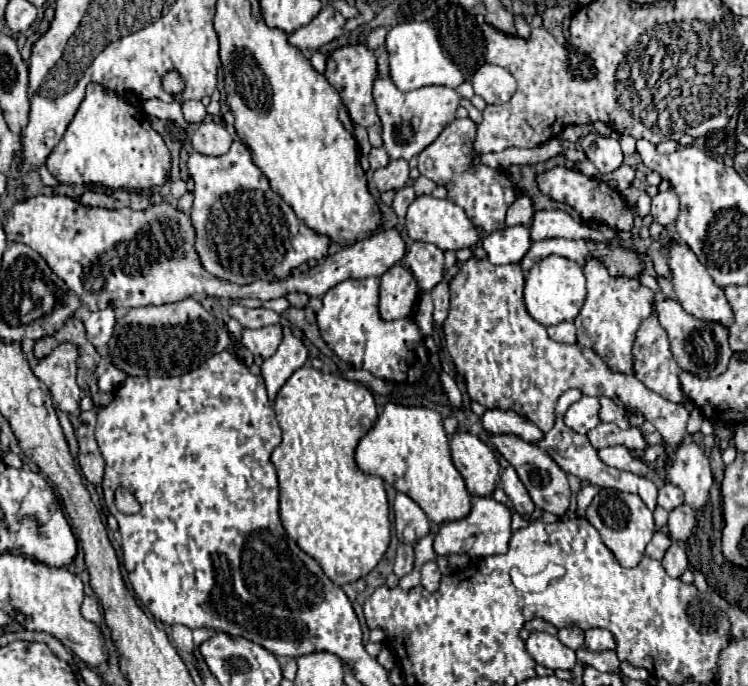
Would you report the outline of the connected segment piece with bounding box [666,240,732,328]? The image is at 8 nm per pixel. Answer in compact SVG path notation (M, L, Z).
M670 240L668 246L666 246L666 262L668 262L670 274L672 274L672 286L674 286L676 298L682 304L682 308L688 314L696 316L696 318L714 320L714 322L720 322L726 328L730 328L730 324L732 324L732 308L726 302L726 298L724 298L724 290L718 288L712 282L712 276L708 274L708 270L704 268L704 264L700 264L700 260L696 258L696 254L686 244Z

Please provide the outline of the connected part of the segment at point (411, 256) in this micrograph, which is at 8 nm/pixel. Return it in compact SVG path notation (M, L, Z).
M412 242L404 260L422 292L430 292L444 278L444 252L434 244Z

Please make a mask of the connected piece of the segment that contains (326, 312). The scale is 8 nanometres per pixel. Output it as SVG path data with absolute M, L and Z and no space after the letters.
M372 276L372 278L344 280L344 282L336 284L334 288L330 288L324 294L322 302L324 302L324 306L316 314L322 338L344 362L350 362L354 368L364 368L364 370L372 372L376 378L390 380L390 382L412 384L424 376L428 354L426 354L418 324L412 318L402 318L402 320L392 320L392 322L384 322L380 318L380 314L378 314L378 278Z

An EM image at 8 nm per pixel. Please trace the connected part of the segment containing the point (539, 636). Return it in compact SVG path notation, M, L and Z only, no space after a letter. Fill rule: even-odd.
M532 632L526 640L526 650L538 664L550 670L572 670L576 664L576 652L548 632Z

